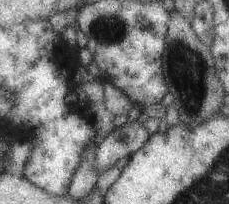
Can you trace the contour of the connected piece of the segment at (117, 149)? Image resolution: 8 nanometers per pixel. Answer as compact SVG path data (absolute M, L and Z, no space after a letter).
M137 120L126 122L113 129L100 139L95 160L97 172L101 173L112 167L120 157L128 157L148 141L149 134L143 123Z

